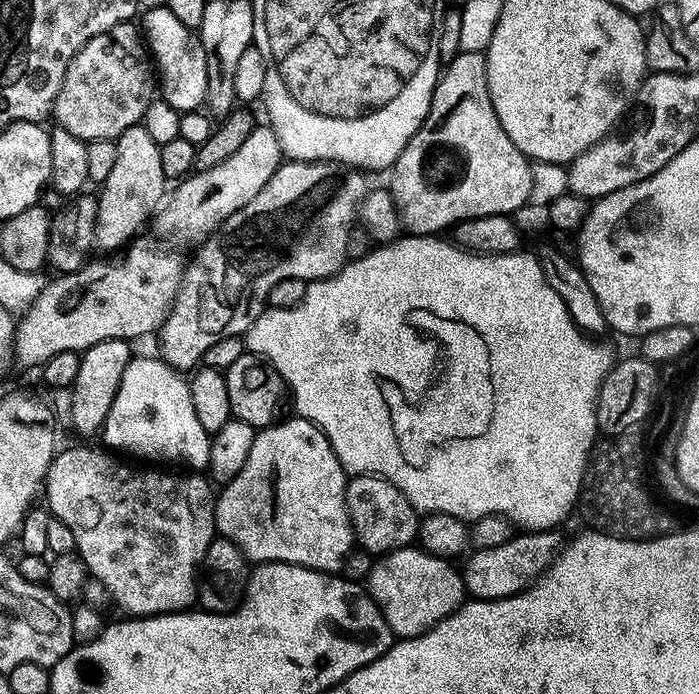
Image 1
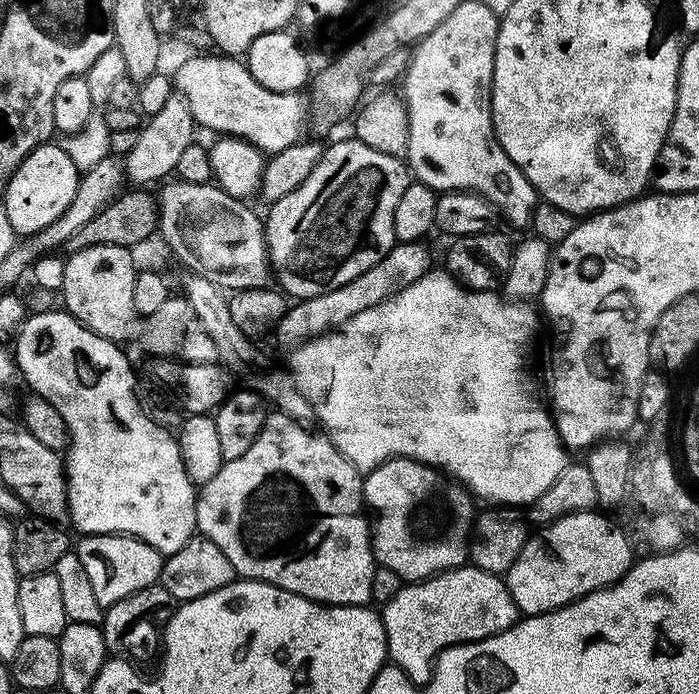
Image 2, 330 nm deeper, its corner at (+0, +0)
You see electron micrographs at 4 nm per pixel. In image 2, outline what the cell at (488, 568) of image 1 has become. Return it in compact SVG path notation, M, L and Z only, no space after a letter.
M589 510L587 512L575 512L569 516L563 516L562 518L558 518L556 521L554 521L553 524L545 524L539 530L533 531L536 533L534 533L533 536L531 533L531 535L525 539L520 553L516 558L514 558L514 562L509 566L506 573L506 583L508 589L510 590L510 598L514 598L517 613L523 614L524 616L537 616L538 614L553 612L562 606L573 604L575 600L582 598L586 594L597 592L599 588L608 588L611 584L617 584L624 577L624 575L627 574L628 569L631 568L634 563L634 553L632 551L632 547L630 546L630 542L626 538L623 528L617 526L615 523L613 523L613 521L612 525L606 517L599 516L598 513L599 511Z

